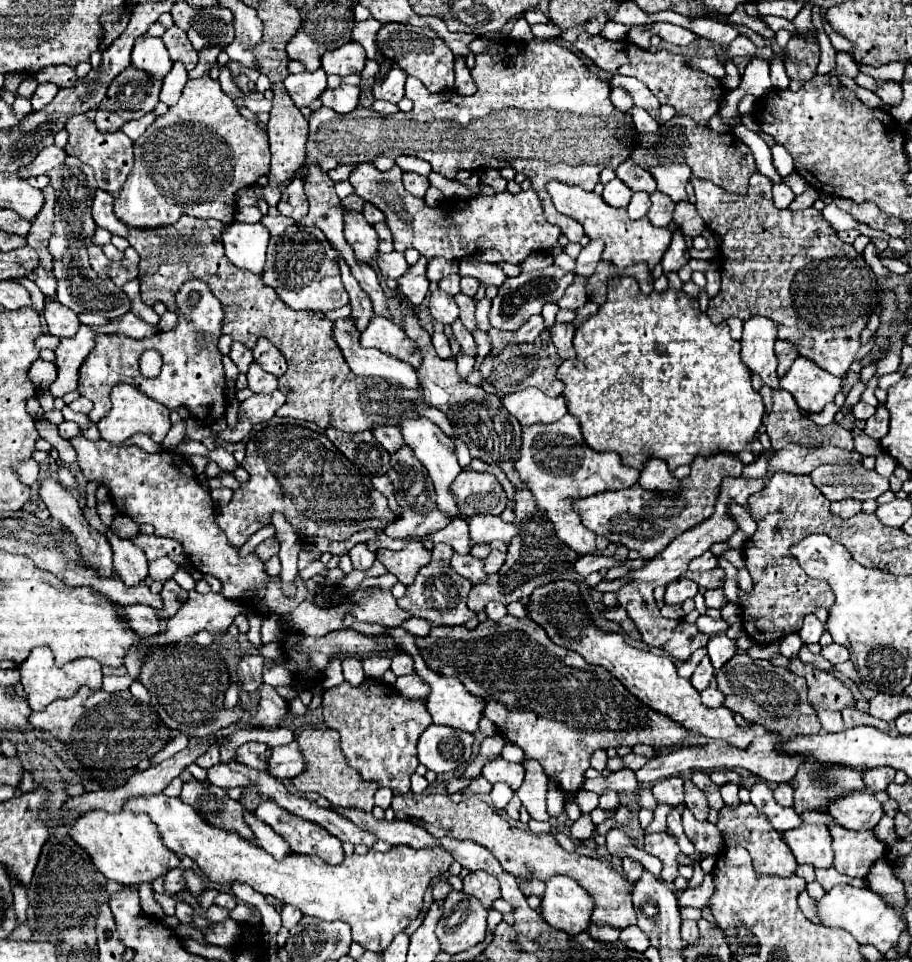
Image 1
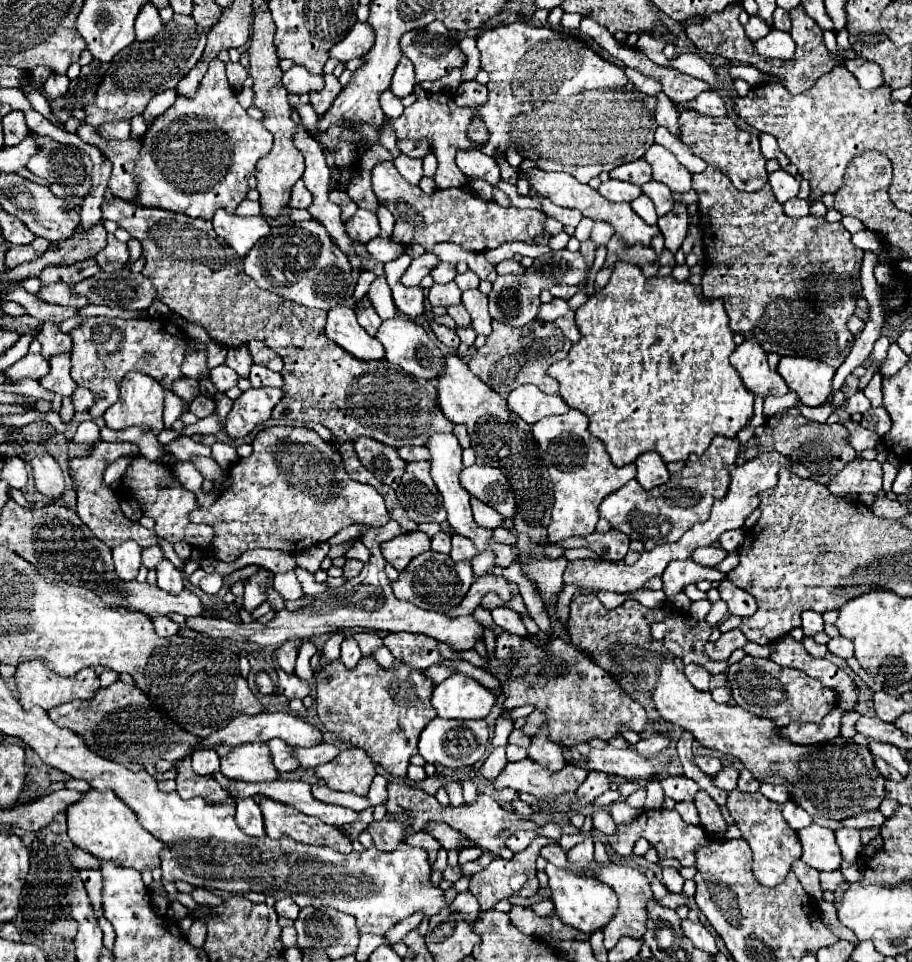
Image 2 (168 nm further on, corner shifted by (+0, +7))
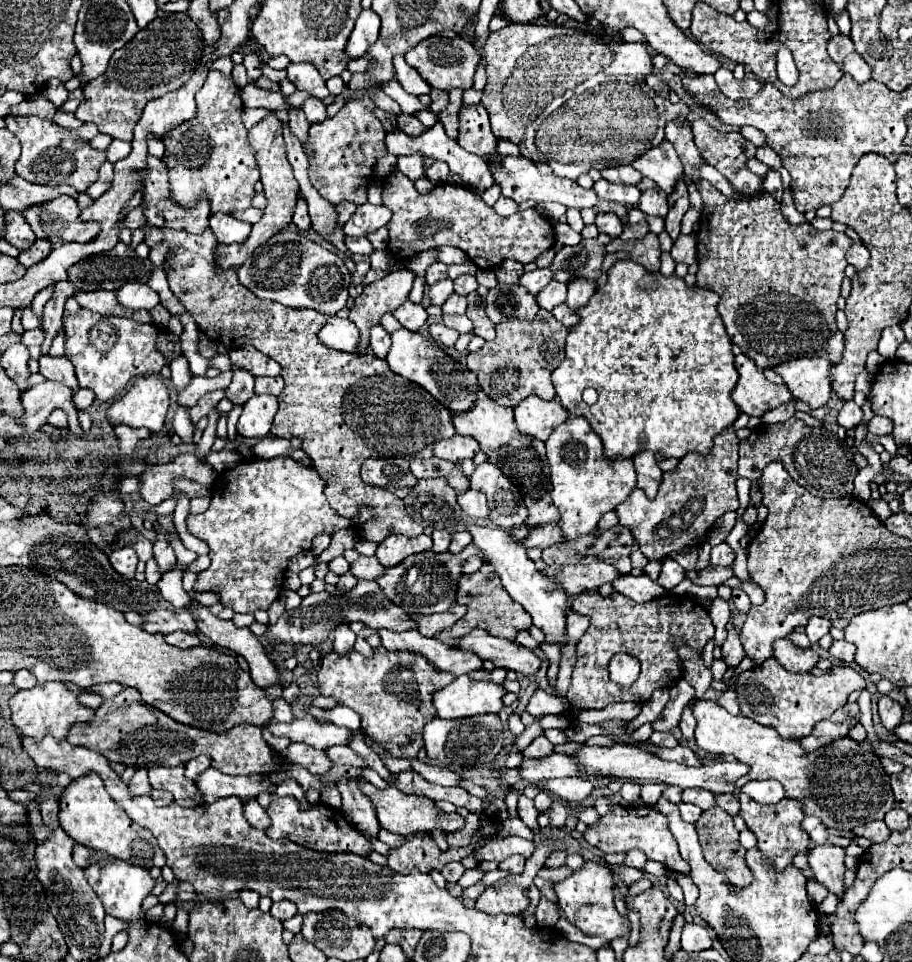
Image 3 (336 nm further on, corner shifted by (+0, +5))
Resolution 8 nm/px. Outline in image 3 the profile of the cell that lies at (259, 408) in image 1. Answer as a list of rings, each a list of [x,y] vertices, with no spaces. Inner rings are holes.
[[[269,394],[253,396],[245,406],[237,422],[237,434],[243,438],[263,438],[271,430],[273,416],[277,414],[277,398]]]

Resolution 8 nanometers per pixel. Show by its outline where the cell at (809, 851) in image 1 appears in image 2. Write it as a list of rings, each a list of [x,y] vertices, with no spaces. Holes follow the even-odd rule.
[[[811,824],[805,830],[797,832],[803,846],[801,860],[817,870],[837,870],[841,866],[839,846],[835,844],[833,830],[819,824]]]

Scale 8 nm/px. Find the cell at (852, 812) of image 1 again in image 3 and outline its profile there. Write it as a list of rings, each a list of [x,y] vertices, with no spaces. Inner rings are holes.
[[[875,820],[875,822],[867,822],[867,824],[863,824],[863,826],[857,826],[857,828],[853,830],[853,834],[855,834],[855,836],[865,836],[865,838],[869,838],[871,842],[883,842],[883,840],[887,840],[887,836],[891,834],[891,830],[887,828],[887,824],[885,824],[883,820]]]

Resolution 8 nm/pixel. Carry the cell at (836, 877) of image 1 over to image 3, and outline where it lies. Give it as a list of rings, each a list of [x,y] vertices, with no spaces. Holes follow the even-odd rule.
[[[807,880],[807,896],[809,896],[811,904],[819,906],[827,894],[829,894],[829,892],[827,892],[827,888],[825,888],[825,886],[821,886],[817,880]]]

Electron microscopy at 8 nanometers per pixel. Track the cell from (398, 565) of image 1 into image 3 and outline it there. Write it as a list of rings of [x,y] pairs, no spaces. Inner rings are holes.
[[[393,534],[377,546],[375,556],[383,566],[395,566],[395,564],[399,564],[399,560],[405,560],[407,556],[411,556],[415,552],[431,550],[431,546],[433,546],[433,540],[425,534],[421,534],[419,538],[407,538],[407,536]]]

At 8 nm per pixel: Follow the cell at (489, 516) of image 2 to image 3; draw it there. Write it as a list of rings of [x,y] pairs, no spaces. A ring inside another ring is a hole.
[[[467,490],[457,496],[457,502],[463,508],[463,512],[471,518],[487,518],[489,516],[489,508],[487,508],[487,500],[485,500],[483,492]]]

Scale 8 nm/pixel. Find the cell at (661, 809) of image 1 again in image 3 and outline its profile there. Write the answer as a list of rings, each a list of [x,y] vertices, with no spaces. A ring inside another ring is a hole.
[[[632,849],[627,852],[624,864],[629,867],[642,869],[647,861],[647,857],[642,851]]]

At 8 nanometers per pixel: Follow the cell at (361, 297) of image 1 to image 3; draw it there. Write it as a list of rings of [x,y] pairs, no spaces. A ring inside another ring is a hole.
[[[381,326],[371,328],[371,350],[373,350],[373,354],[379,358],[385,358],[389,348],[391,348],[391,338],[387,336],[387,332]]]

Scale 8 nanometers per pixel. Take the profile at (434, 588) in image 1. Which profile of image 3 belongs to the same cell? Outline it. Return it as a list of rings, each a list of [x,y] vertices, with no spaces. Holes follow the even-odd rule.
[[[469,544],[463,552],[451,554],[435,554],[435,552],[419,552],[413,556],[407,556],[403,562],[399,562],[393,568],[385,568],[383,576],[379,576],[375,582],[379,588],[385,592],[385,596],[399,604],[401,608],[407,608],[409,614],[435,614],[435,612],[445,612],[451,604],[455,604],[455,594],[457,594],[457,582],[461,576],[461,566],[463,562],[479,554],[473,544]]]

